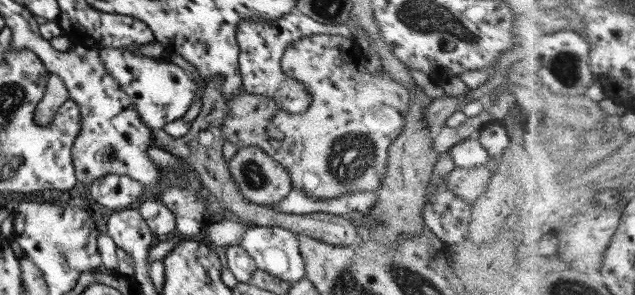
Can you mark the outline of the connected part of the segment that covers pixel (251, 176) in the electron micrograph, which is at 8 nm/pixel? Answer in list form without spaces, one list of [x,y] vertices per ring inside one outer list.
[[[250,145],[238,148],[232,159],[228,161],[227,168],[236,188],[242,192],[242,196],[256,206],[278,203],[291,188],[288,171],[265,155],[258,146]]]

